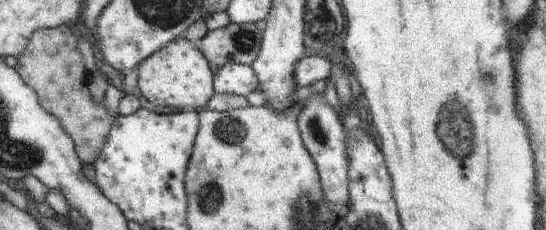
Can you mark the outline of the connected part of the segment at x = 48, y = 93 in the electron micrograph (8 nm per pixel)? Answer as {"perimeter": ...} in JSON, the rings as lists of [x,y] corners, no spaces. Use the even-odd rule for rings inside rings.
{"perimeter":[[[57,26],[56,29],[42,28],[32,33],[24,54],[18,58],[16,70],[18,74],[22,74],[21,77],[28,86],[38,90],[42,106],[46,106],[48,112],[60,118],[61,125],[76,144],[77,157],[92,166],[105,148],[114,117],[106,112],[103,102],[92,102],[86,88],[84,60],[70,29],[70,26]]]}

